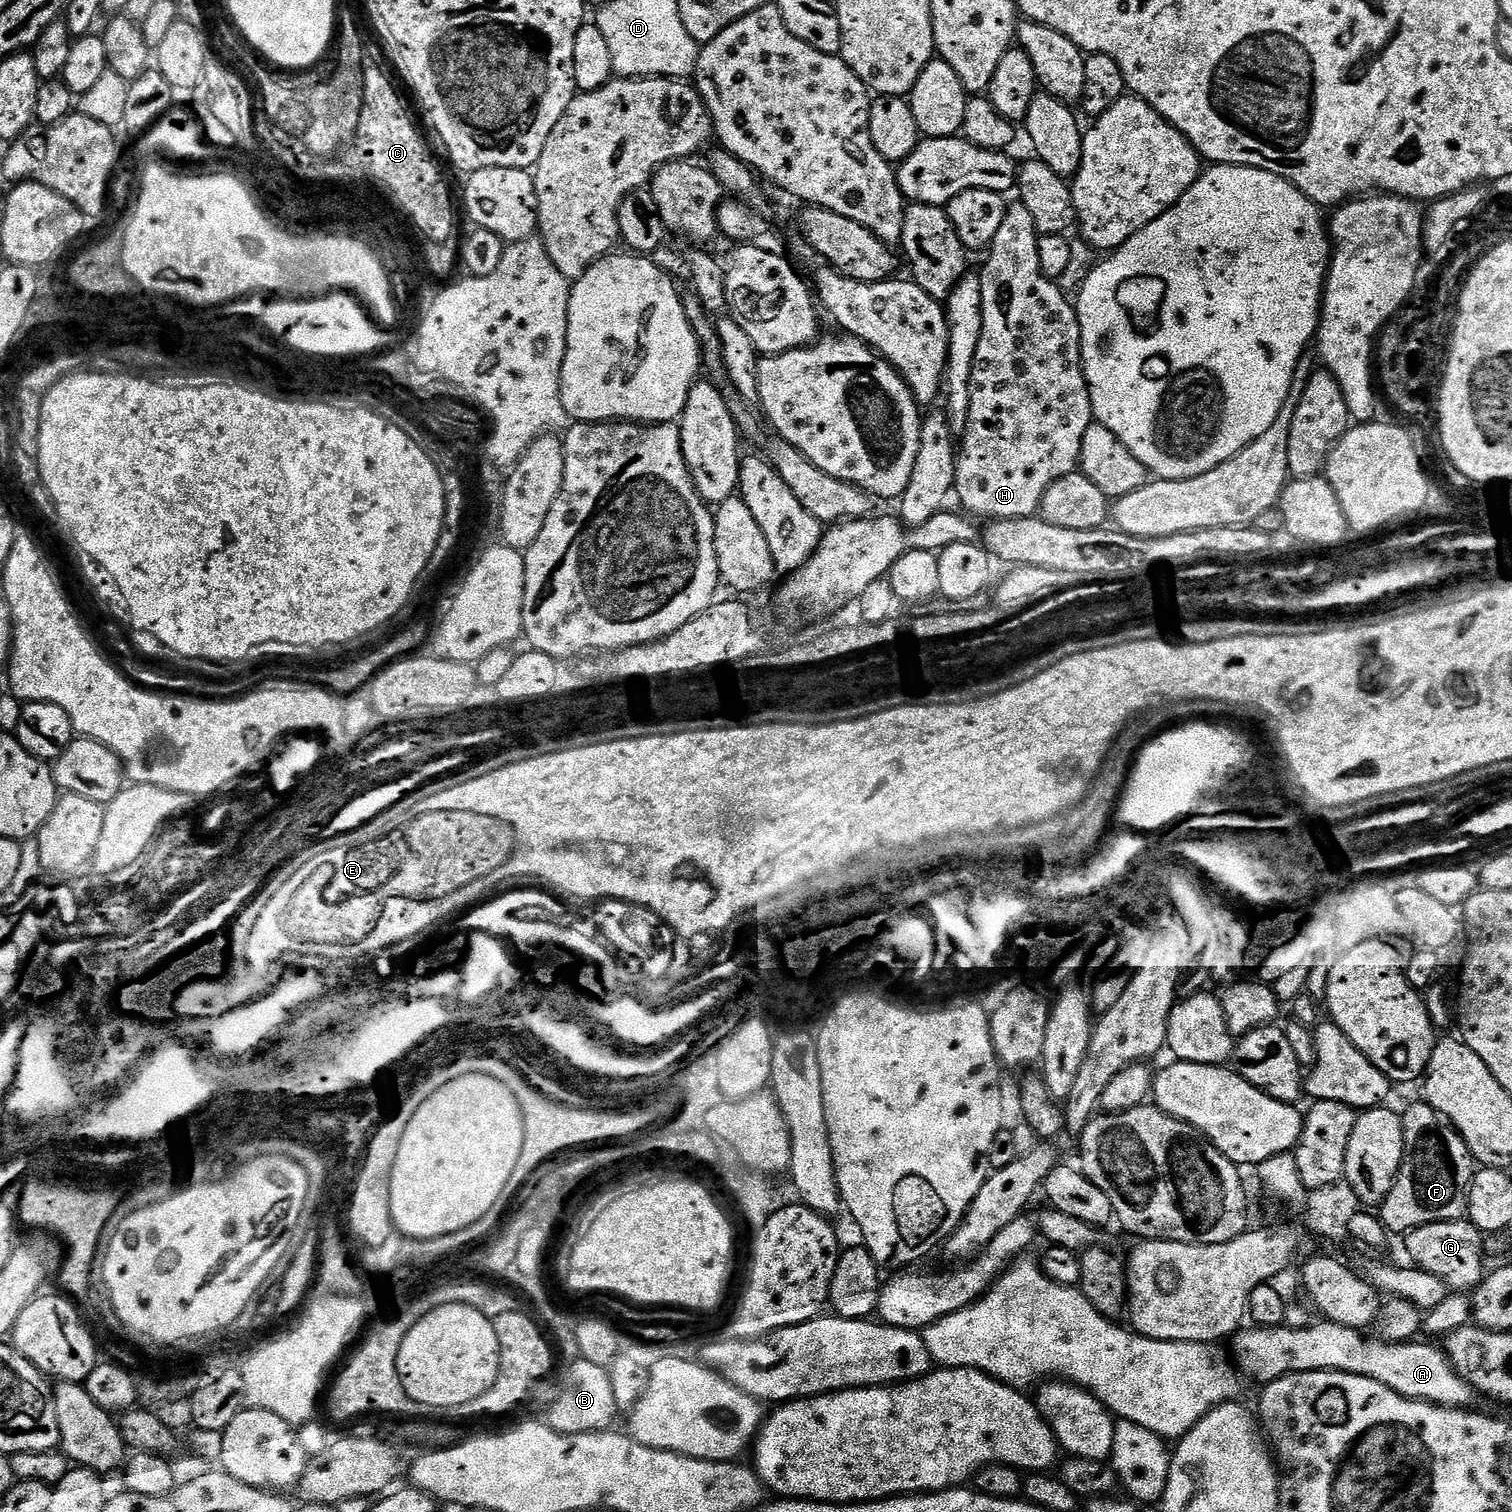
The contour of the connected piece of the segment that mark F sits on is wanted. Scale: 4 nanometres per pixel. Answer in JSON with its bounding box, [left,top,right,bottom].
[1378,1102,1474,1234]

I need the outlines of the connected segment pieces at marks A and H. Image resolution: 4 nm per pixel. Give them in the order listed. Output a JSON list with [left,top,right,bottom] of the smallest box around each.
[[1231,1319,1474,1409],[954,203,1094,521]]

